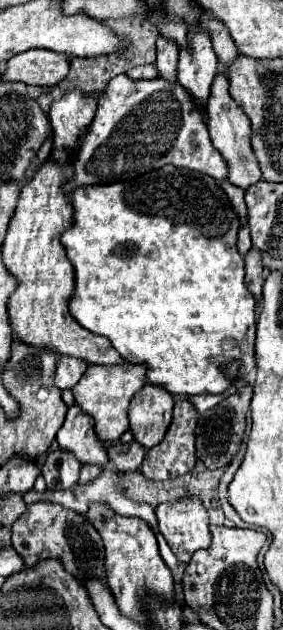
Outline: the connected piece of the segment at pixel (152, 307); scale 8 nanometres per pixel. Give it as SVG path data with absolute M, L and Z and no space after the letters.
M165 165L157 171L145 173L131 181L77 187L71 195L71 203L75 209L75 223L69 231L63 233L63 247L67 249L67 257L75 267L75 295L69 301L69 309L71 315L79 321L79 325L95 335L107 337L125 361L129 363L143 361L147 365L147 379L155 385L163 385L173 395L203 395L203 393L219 395L233 385L245 383L245 379L255 367L253 343L255 343L257 301L245 285L243 257L237 249L237 233L241 229L241 221L239 217L235 217L235 209L231 209L231 201L227 193L223 193L223 187L213 177L207 177L203 173Z

